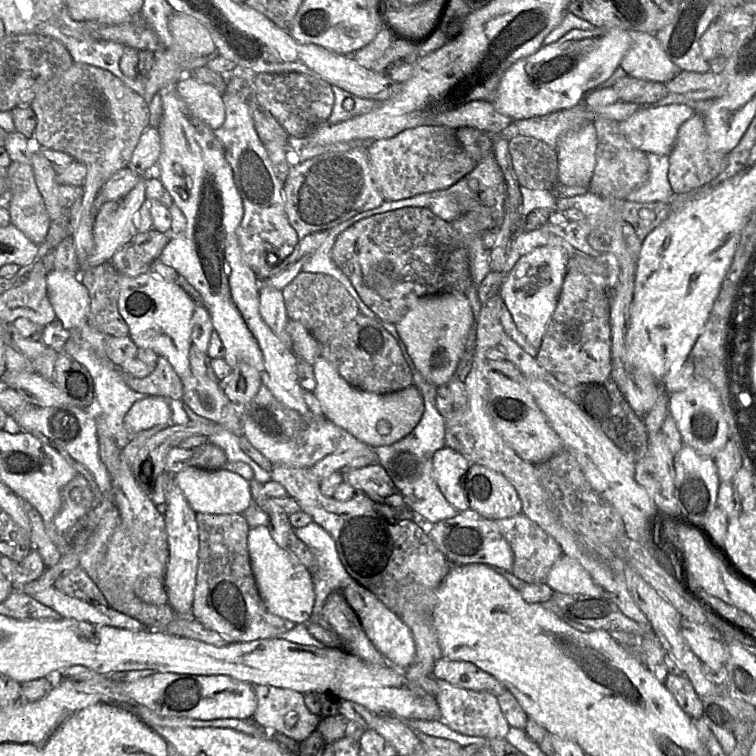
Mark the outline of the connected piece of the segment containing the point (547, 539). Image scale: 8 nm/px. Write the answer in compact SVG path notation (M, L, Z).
M523 513L495 521L514 557L511 573L525 583L545 582L552 566L563 555L557 541Z

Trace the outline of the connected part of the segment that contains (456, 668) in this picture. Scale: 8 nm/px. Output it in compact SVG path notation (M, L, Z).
M442 657L435 663L433 675L449 684L471 690L486 691L496 697L506 690L498 679L468 661Z

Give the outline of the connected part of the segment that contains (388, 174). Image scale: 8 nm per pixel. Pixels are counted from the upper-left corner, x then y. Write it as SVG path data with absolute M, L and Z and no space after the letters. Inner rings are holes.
M441 125L406 129L391 138L373 141L366 148L373 178L387 201L447 189L478 164L460 145L455 129Z

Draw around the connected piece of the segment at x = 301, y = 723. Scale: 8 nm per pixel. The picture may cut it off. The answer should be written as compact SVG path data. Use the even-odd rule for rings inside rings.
M253 685L257 706L255 722L282 733L298 743L309 737L323 717L306 708L303 695L288 688L271 685Z

